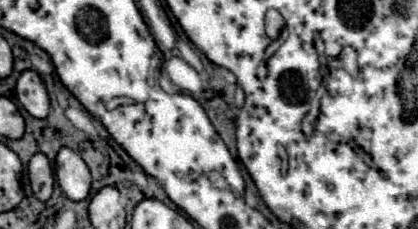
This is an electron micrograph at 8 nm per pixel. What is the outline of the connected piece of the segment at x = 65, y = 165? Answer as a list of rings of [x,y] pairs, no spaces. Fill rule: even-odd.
[[[62,148],[56,156],[56,178],[70,200],[86,200],[90,196],[90,170],[80,154]]]

